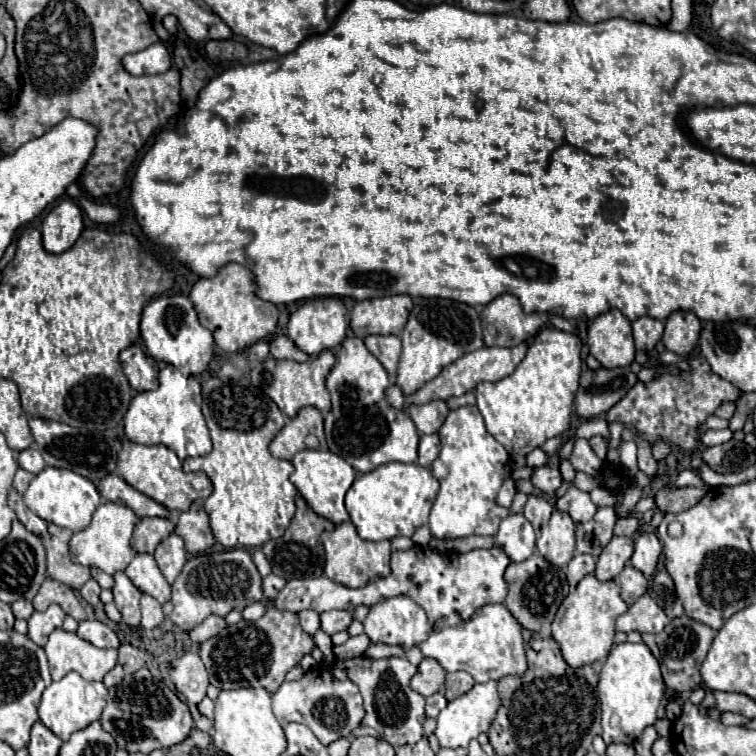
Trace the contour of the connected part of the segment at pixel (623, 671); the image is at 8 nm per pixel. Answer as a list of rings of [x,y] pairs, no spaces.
[[[623,642],[611,648],[607,662],[599,674],[599,704],[601,704],[601,726],[605,744],[623,742],[633,744],[647,726],[657,722],[657,708],[665,696],[665,684],[657,658],[651,654],[647,644]]]

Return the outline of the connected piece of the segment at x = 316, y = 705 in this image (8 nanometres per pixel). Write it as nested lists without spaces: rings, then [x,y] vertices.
[[[309,670],[301,680],[283,682],[273,694],[273,714],[281,726],[289,722],[305,724],[313,730],[321,744],[331,744],[339,738],[351,738],[355,726],[363,720],[363,698],[351,680],[331,678],[329,670]]]

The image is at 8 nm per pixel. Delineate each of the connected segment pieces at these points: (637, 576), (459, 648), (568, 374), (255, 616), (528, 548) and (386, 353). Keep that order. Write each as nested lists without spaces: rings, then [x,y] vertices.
[[[625,566],[625,570],[617,576],[617,582],[621,586],[621,596],[623,600],[631,606],[633,602],[637,602],[637,598],[641,598],[647,592],[647,578],[635,570],[633,566]]]
[[[489,604],[483,606],[471,620],[455,626],[431,632],[431,636],[419,646],[423,656],[435,658],[447,672],[465,670],[469,672],[475,682],[487,680],[501,680],[503,676],[511,674],[525,674],[527,660],[525,660],[525,646],[519,622],[513,614],[505,608],[505,604]]]
[[[543,328],[513,374],[501,378],[499,382],[481,382],[475,388],[476,406],[481,416],[485,418],[485,426],[489,434],[503,446],[541,446],[549,436],[553,438],[563,434],[571,424],[573,398],[579,386],[579,374],[581,374],[579,336],[557,328]]]
[[[253,602],[241,614],[245,620],[259,620],[263,616],[263,612],[265,612],[265,602]]]
[[[509,514],[497,532],[497,546],[513,560],[523,562],[535,552],[535,532],[523,514]]]
[[[367,336],[365,346],[375,354],[375,358],[387,370],[391,384],[397,380],[397,364],[401,358],[401,340],[399,336]]]

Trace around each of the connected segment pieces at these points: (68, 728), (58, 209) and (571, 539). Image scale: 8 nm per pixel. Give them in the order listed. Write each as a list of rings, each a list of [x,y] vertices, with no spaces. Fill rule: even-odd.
[[[69,672],[57,682],[51,682],[41,696],[39,702],[39,718],[41,722],[57,734],[61,740],[69,740],[69,736],[77,730],[87,728],[91,722],[101,718],[101,712],[105,708],[107,700],[107,688],[103,682],[87,682],[77,672]]]
[[[61,200],[55,208],[45,216],[41,226],[43,246],[47,252],[61,254],[69,250],[83,230],[83,216],[79,206],[73,200]]]
[[[555,510],[536,541],[538,552],[553,566],[565,566],[575,554],[575,524],[569,514]]]

